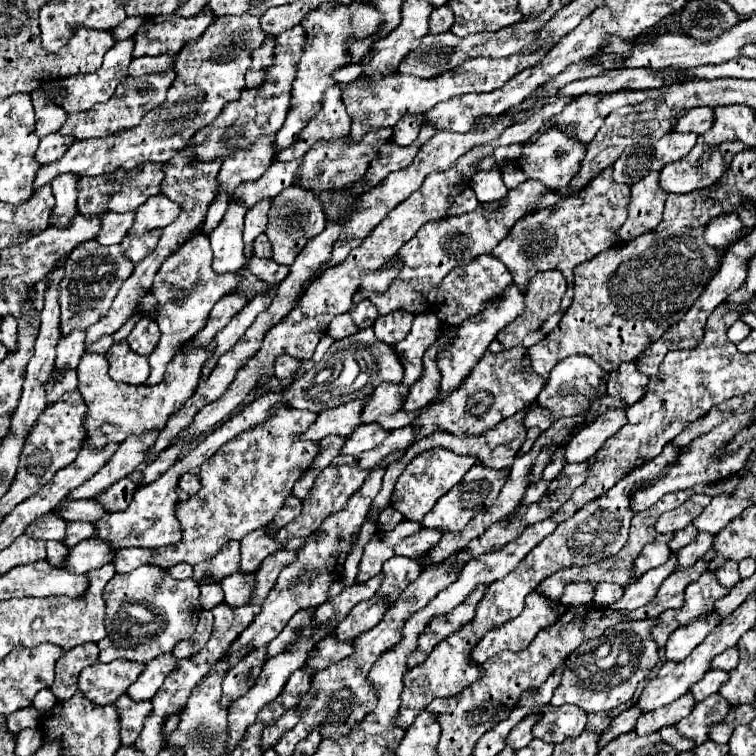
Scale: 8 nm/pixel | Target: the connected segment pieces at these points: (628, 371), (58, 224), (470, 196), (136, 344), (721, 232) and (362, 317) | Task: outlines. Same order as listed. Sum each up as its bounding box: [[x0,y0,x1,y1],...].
[[608,362,648,406],[50,174,78,228],[448,188,478,216],[126,318,160,356],[704,212,742,248],[350,300,378,328]]

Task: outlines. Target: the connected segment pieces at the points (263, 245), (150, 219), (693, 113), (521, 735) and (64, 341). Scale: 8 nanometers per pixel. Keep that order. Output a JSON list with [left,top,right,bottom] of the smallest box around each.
[[254,234,272,258],[130,194,180,236],[674,108,714,134],[506,712,542,750],[56,330,84,378]]

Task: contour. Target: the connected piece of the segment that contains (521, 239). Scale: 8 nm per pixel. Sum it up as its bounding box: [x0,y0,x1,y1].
[492,168,630,312]

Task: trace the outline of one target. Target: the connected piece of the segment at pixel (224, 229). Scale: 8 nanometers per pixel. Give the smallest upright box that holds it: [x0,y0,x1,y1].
[210,200,246,274]

